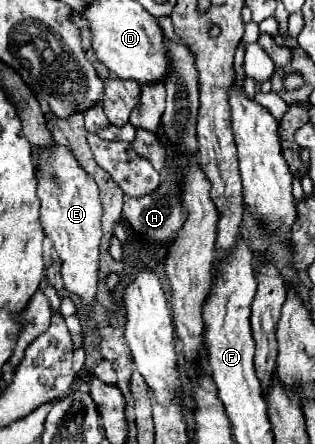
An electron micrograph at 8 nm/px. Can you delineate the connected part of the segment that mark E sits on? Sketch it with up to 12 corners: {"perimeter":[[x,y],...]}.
{"perimeter":[[55,144],[41,152],[41,224],[87,326],[99,284],[95,180]]}

